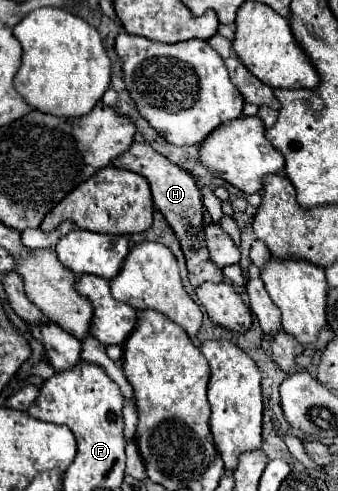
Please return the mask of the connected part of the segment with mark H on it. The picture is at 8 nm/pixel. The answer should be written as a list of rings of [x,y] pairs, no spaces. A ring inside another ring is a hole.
[[[132,143],[132,149],[122,153],[120,157],[116,157],[112,165],[120,167],[120,169],[134,171],[134,173],[140,173],[142,177],[148,179],[150,189],[152,189],[152,197],[154,197],[154,205],[166,217],[168,225],[176,233],[176,237],[180,241],[180,247],[184,251],[190,285],[198,287],[206,281],[220,283],[224,279],[224,275],[222,275],[222,269],[218,265],[214,265],[214,261],[210,259],[210,251],[206,247],[206,237],[204,237],[206,223],[204,223],[204,217],[202,217],[202,213],[204,213],[202,195],[200,195],[194,179],[190,177],[190,173],[186,173],[178,165],[170,163],[164,155],[154,151],[148,143]]]

